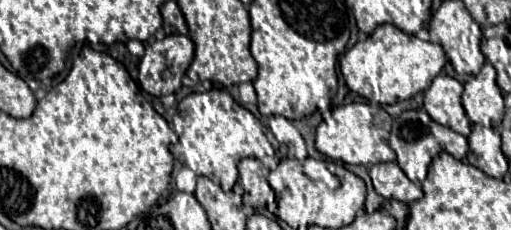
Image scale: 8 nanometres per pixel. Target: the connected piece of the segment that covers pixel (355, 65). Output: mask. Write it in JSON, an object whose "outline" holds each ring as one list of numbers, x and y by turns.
{"outline":[[380,25,364,41,356,43,340,59,340,71,352,91,378,103,398,103,426,91,432,79,442,71,446,63,444,49,430,41,422,41,416,35,408,35,394,25]]}

